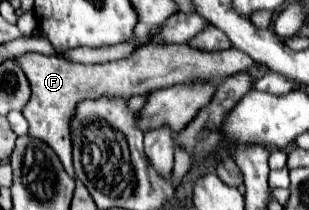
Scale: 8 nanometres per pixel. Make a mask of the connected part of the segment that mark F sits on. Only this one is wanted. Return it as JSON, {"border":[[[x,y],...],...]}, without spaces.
{"border":[[[146,44],[140,46],[130,58],[118,62],[106,62],[106,64],[76,64],[60,56],[44,56],[36,52],[18,56],[16,62],[20,62],[32,88],[32,100],[22,108],[22,114],[30,124],[28,134],[50,144],[70,176],[74,176],[70,118],[74,114],[74,106],[80,100],[98,98],[102,94],[112,94],[112,96],[146,94],[146,92],[174,86],[178,82],[194,82],[194,80],[206,80],[218,84],[226,76],[260,66],[246,52],[240,52],[238,48],[204,52],[204,50],[188,48],[186,44],[162,44],[162,46]]]}

